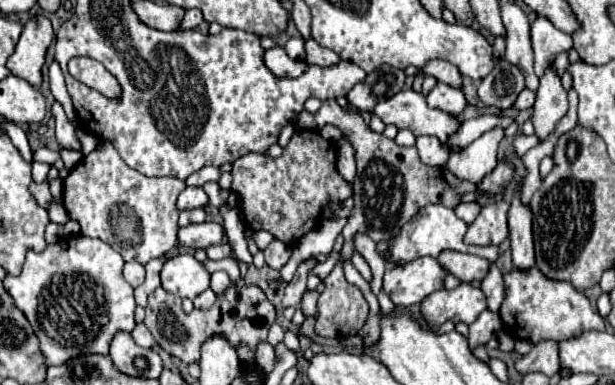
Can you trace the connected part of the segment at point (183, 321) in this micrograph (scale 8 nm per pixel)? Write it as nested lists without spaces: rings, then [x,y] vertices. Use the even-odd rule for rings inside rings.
[[[231,284],[223,294],[217,296],[217,302],[211,310],[195,308],[191,314],[185,314],[181,308],[181,298],[157,288],[145,306],[145,326],[157,340],[157,344],[171,356],[179,358],[185,364],[193,364],[201,360],[201,344],[209,340],[209,336],[225,336],[229,344],[237,350],[245,344],[249,350],[257,350],[261,342],[267,342],[267,334],[271,324],[275,322],[275,306],[269,302],[265,292],[259,286]]]

